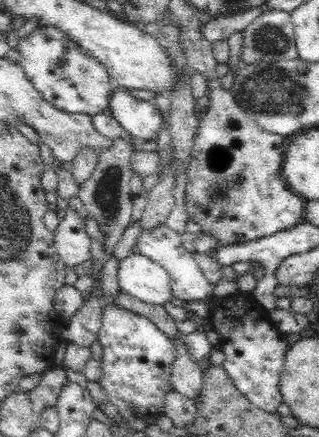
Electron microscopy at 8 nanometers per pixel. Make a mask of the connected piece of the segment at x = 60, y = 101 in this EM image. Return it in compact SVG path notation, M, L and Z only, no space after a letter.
M59 27L36 28L29 35L19 37L16 48L21 55L17 64L23 69L27 80L49 104L61 112L93 117L109 109L111 94L115 92L109 73L99 60L88 56L83 47L63 34Z

